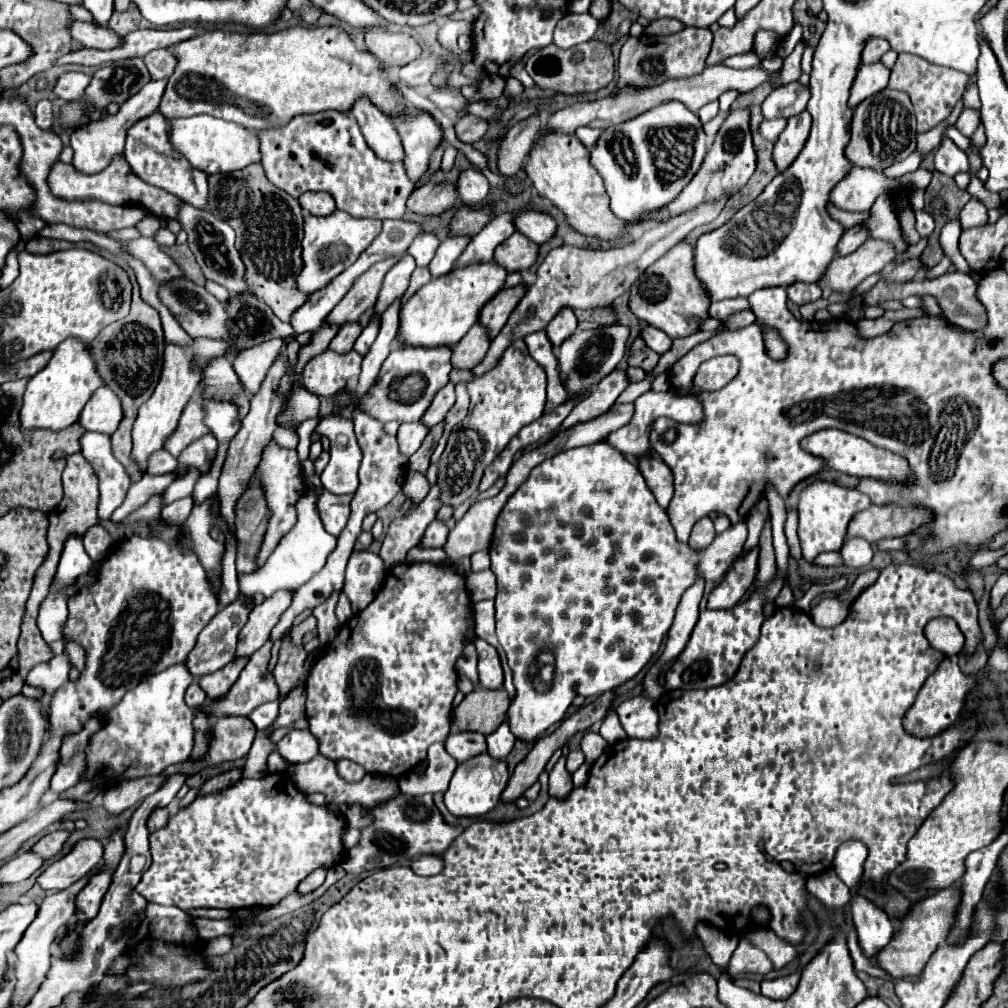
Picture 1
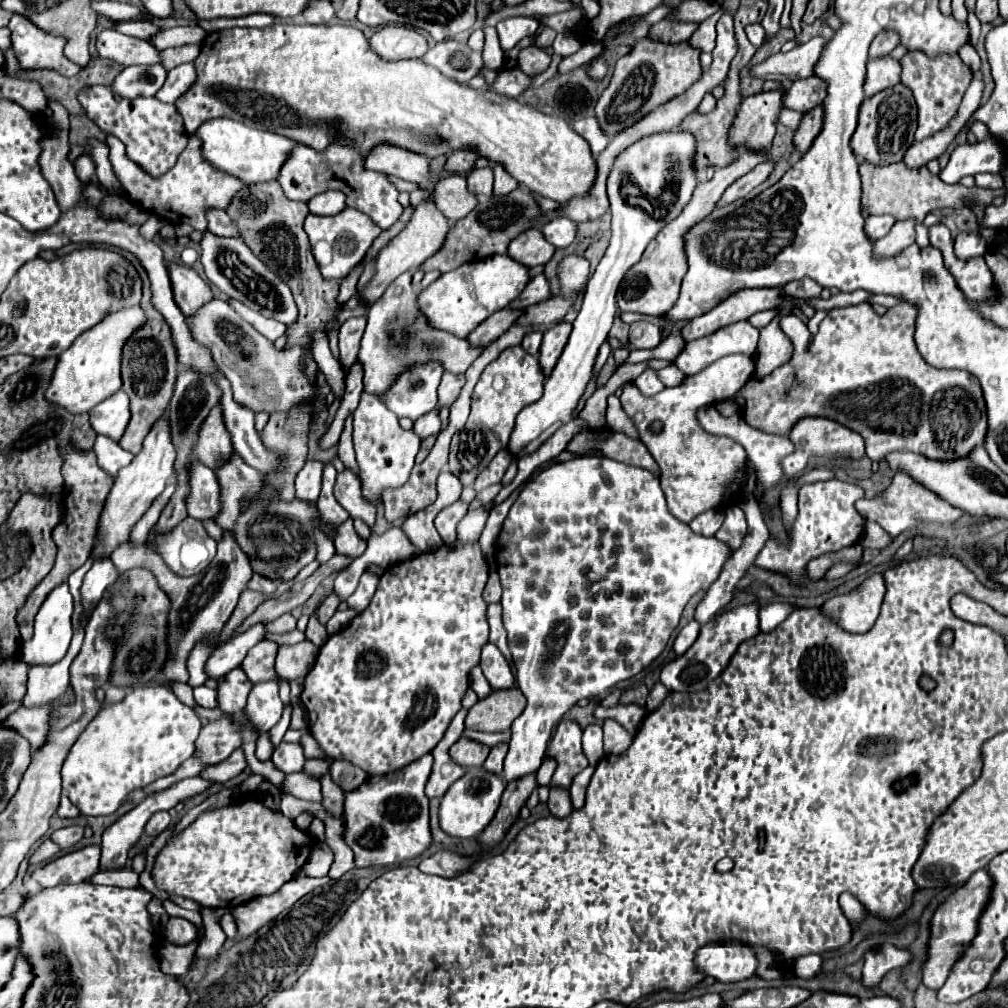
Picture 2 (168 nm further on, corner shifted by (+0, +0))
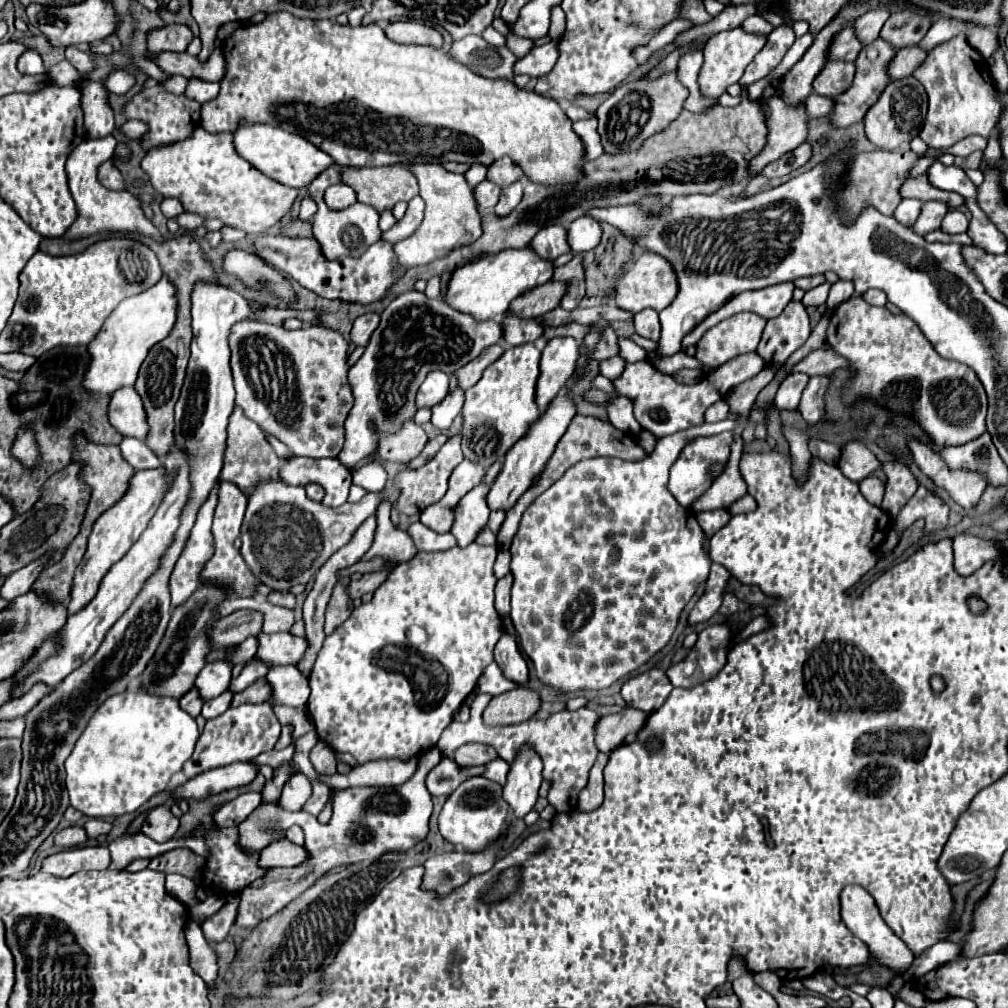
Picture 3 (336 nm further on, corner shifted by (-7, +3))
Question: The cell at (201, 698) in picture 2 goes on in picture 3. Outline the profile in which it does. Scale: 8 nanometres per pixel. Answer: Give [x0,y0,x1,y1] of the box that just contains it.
[202,689,232,719]

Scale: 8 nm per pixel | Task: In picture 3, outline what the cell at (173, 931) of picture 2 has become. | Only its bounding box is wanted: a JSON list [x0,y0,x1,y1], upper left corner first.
[184,921,218,985]

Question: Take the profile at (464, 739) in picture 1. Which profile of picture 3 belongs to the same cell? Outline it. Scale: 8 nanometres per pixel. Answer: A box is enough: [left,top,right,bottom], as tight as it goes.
[454,743,498,767]

